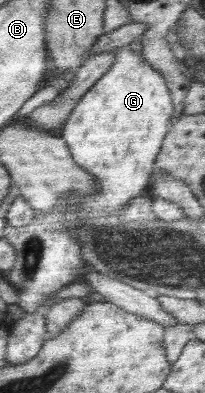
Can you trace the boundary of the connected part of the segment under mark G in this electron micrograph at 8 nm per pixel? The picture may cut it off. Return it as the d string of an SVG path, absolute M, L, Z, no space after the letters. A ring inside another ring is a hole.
M127 46L118 48L114 55L114 63L77 101L59 132L70 149L73 161L82 166L83 171L98 183L92 197L84 198L84 204L80 204L78 217L82 221L90 217L105 219L126 207L128 201L134 197L149 193L155 161L173 115L171 93L162 73L158 73L156 69L152 69L152 65L144 61L142 52L136 53Z

